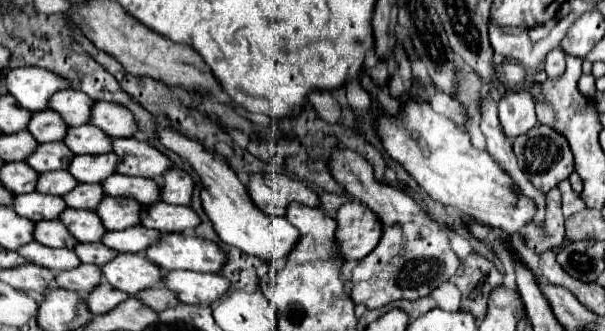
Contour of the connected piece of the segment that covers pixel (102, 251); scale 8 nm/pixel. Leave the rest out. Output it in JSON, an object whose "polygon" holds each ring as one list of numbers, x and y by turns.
{"polygon":[[95,242,95,244,77,244,75,246,75,252,77,256,83,260,83,262,91,262,91,264,97,264,97,266,103,266,107,262,111,262,117,252,109,246,105,246,103,242]]}

